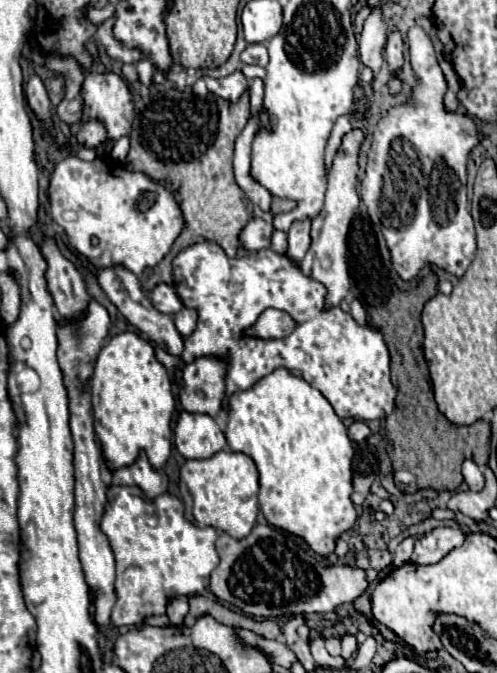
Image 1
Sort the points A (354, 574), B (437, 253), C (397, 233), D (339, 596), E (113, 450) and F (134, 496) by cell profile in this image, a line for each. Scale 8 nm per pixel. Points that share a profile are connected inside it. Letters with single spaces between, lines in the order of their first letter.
A D
B C
E
F

